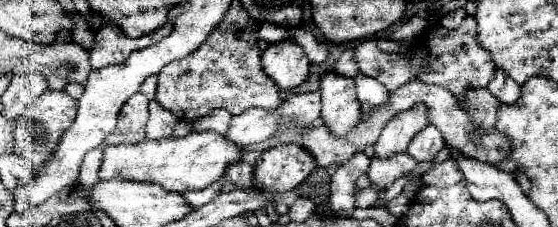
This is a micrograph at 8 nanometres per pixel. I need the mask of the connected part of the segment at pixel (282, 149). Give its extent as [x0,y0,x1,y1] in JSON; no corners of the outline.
[254,145,318,193]

